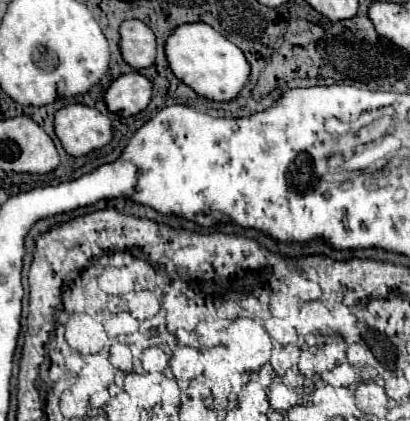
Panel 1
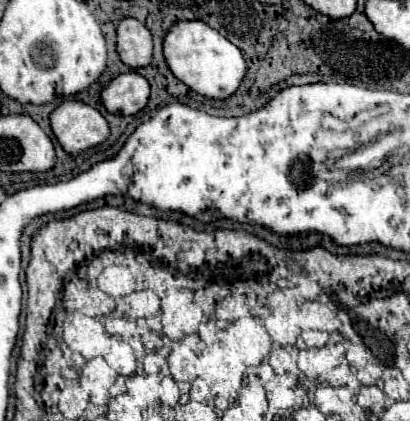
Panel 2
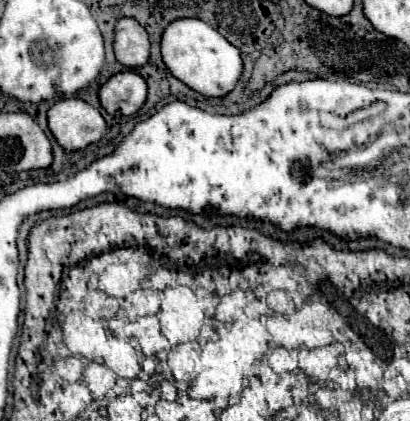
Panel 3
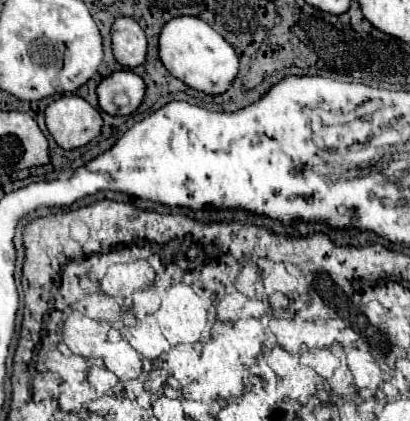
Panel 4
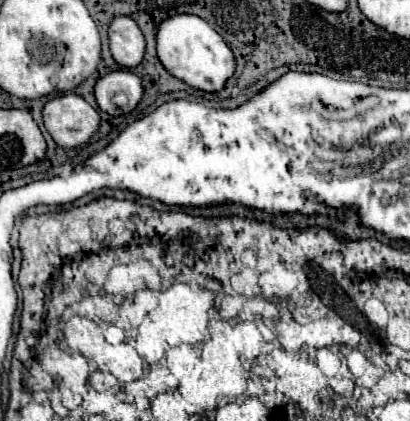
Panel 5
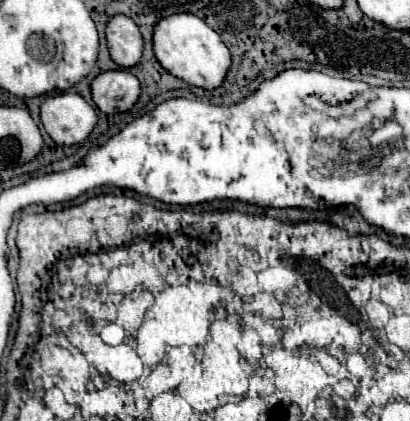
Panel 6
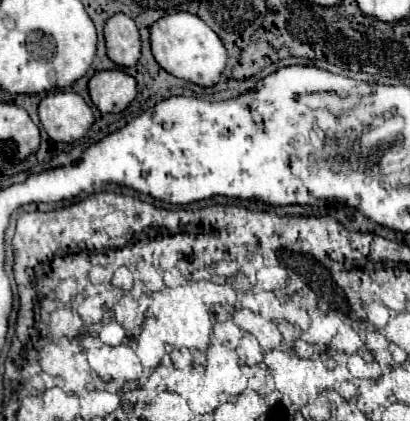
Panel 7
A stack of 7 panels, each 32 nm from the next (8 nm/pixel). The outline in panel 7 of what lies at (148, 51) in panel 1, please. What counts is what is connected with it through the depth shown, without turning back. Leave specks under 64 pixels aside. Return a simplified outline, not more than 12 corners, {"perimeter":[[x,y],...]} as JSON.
{"perimeter":[[130,16],[104,24],[108,58],[122,68],[140,58],[140,34]]}

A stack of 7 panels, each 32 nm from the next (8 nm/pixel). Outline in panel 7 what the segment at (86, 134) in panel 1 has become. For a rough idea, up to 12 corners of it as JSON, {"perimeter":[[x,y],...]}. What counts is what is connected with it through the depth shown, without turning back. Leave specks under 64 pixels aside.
{"perimeter":[[50,92],[38,104],[54,142],[80,140],[94,122],[76,92]]}

